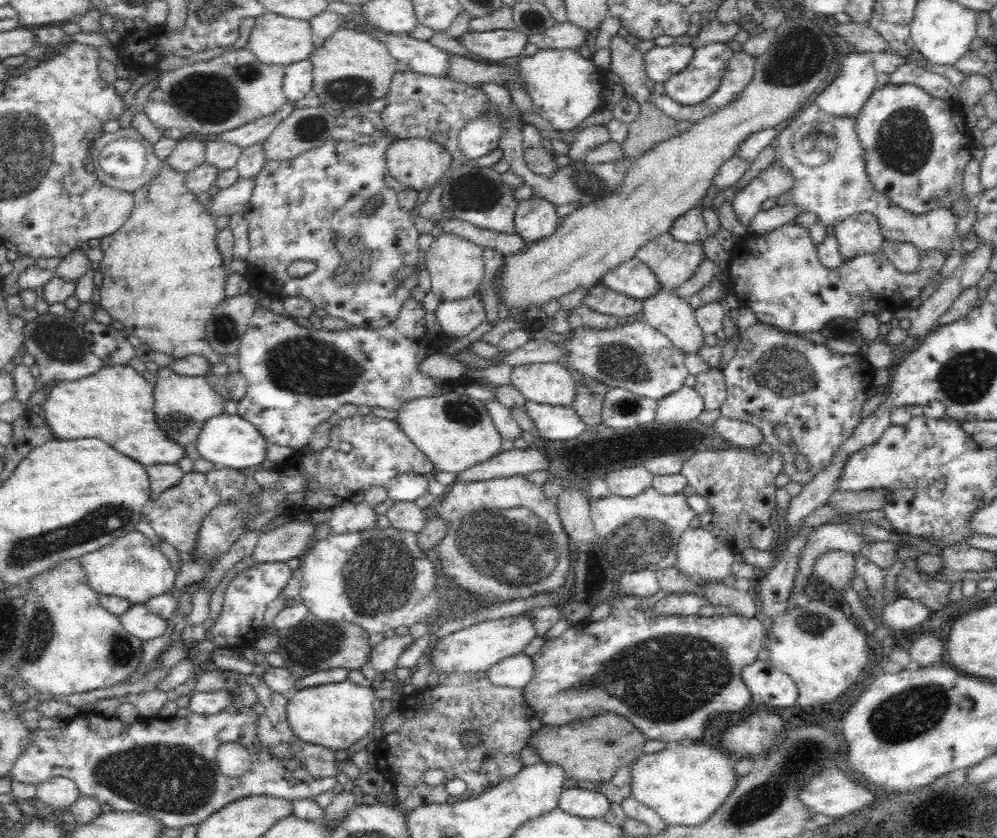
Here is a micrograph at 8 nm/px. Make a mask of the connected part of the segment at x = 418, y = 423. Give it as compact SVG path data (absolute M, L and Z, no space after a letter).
M448 391L446 395L413 398L397 410L396 424L428 457L436 471L462 472L498 454L503 439L483 402Z

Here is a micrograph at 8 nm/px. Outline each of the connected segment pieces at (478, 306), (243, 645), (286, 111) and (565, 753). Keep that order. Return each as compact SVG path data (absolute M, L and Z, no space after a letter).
M478 292L459 301L440 300L434 314L441 326L441 336L466 336L486 320Z
M263 562L234 576L227 584L220 616L210 630L205 630L205 638L214 641L216 648L234 652L252 647L252 642L246 640L252 640L262 634L266 627L263 620L266 608L287 585L292 571L285 562Z
M287 100L286 104L283 104L274 114L262 116L234 130L224 131L218 134L217 140L234 143L240 146L240 149L262 143L262 140L272 134L278 123L284 120L284 117L287 117L295 109L294 104L295 102Z
M602 711L589 719L576 719L563 725L552 727L542 724L528 739L528 745L533 746L540 755L541 762L559 765L564 769L566 778L577 781L589 780L601 783L611 780L621 766L627 766L643 754L646 736L620 714Z

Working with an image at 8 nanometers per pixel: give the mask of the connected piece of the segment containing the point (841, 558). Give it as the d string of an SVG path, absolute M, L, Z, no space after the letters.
M842 550L821 554L813 566L816 577L840 592L843 588L850 587L850 579L855 571L855 555Z

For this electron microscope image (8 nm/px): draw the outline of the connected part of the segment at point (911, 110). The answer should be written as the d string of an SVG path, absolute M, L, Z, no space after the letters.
M888 83L883 87L876 86L872 91L871 97L864 103L858 116L855 118L855 131L861 143L862 151L864 151L865 170L870 183L873 185L873 189L878 193L884 193L893 204L917 216L920 216L920 214L928 214L928 212L932 212L932 210L938 208L951 209L952 206L958 204L960 198L964 196L963 173L968 162L972 160L971 151L974 149L974 144L977 142L976 133L969 127L970 120L970 116L963 110L963 106L956 97L952 99L934 98L934 96L928 94L923 88L915 84Z

